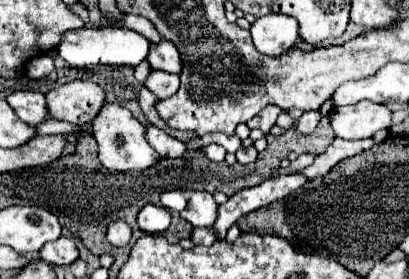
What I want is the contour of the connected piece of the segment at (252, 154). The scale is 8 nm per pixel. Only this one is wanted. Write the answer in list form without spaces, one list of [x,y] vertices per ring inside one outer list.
[[[253,145],[251,147],[239,147],[235,155],[237,155],[237,161],[243,163],[243,165],[245,163],[253,163],[257,159],[257,149]]]

